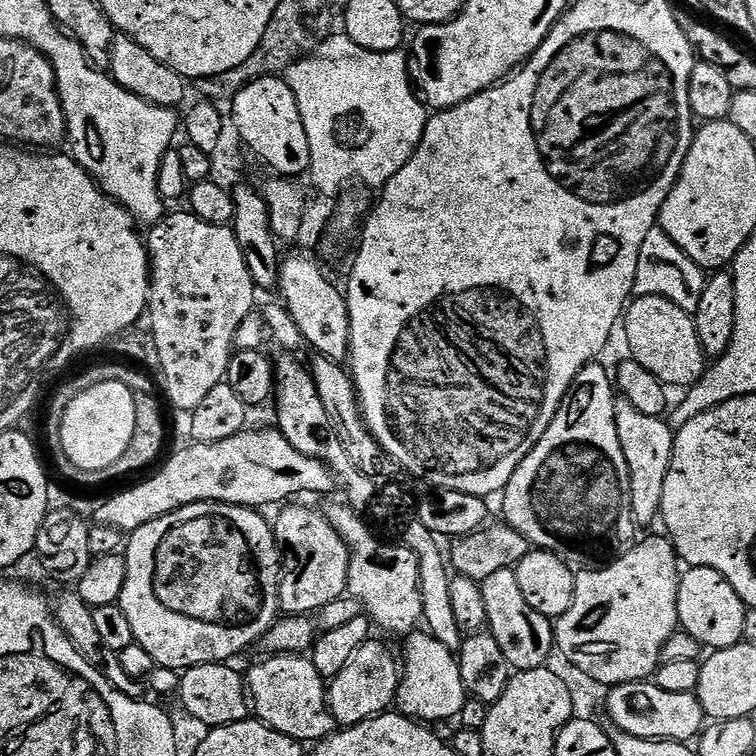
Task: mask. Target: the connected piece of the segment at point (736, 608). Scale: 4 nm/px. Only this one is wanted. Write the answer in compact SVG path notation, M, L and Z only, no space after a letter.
M688 568L681 575L678 590L678 618L680 628L690 638L708 650L729 648L744 640L742 622L746 622L748 608L738 598L734 586L713 568Z

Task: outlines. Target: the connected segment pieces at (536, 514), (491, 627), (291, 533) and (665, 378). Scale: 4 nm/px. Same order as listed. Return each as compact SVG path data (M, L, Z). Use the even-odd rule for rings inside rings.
M600 362L586 365L574 378L574 382L570 386L566 398L560 403L558 414L554 414L554 418L550 422L546 434L542 434L542 438L538 438L534 450L530 450L530 454L526 454L526 458L522 458L518 470L514 470L514 478L510 478L510 482L504 487L502 493L502 499L504 499L503 519L506 523L525 536L528 539L529 545L562 557L569 566L583 566L585 569L591 570L597 566L613 564L618 558L630 554L630 550L638 542L638 535L636 536L638 525L634 517L632 517L632 507L630 506L630 470L626 466L626 454L622 454L622 442L618 442L618 426L616 425L617 399L618 392L614 387L614 380L610 375L609 369L607 372L600 365Z
M515 568L498 570L494 574L490 574L490 578L480 581L480 589L482 590L482 602L486 602L487 631L491 632L494 642L498 642L498 646L502 646L502 654L506 654L513 670L525 672L526 670L545 667L549 663L548 659L551 658L552 652L554 656L556 643L554 624L549 617L538 614L538 610L534 610L534 606L530 606L530 602L526 602L522 590L518 586Z
M292 502L279 509L280 517L274 520L276 540L292 551L296 569L285 571L280 577L280 607L288 614L316 614L326 602L345 595L348 590L348 547L332 528L327 515L316 508L303 508L303 503Z
M636 296L622 317L622 332L623 328L631 359L646 366L664 385L687 390L704 377L706 357L696 322L693 313L682 310L682 306L661 296Z

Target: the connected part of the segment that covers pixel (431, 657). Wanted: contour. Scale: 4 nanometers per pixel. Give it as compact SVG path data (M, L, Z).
M417 630L407 633L405 640L408 641L404 644L402 679L400 682L400 689L396 691L396 698L394 701L395 707L398 709L400 715L410 716L417 722L432 722L428 720L455 721L464 708L466 699L457 653L444 646L438 638L432 636L432 633L427 630Z

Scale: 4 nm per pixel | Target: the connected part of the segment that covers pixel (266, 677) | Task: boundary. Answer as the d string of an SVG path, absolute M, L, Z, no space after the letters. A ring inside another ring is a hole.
M272 654L246 672L246 687L255 719L301 742L328 739L337 722L328 709L326 678L304 654Z

